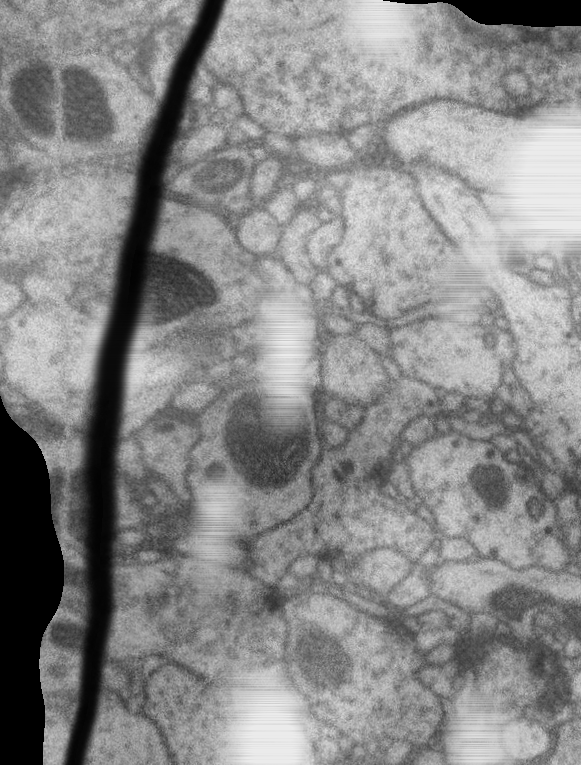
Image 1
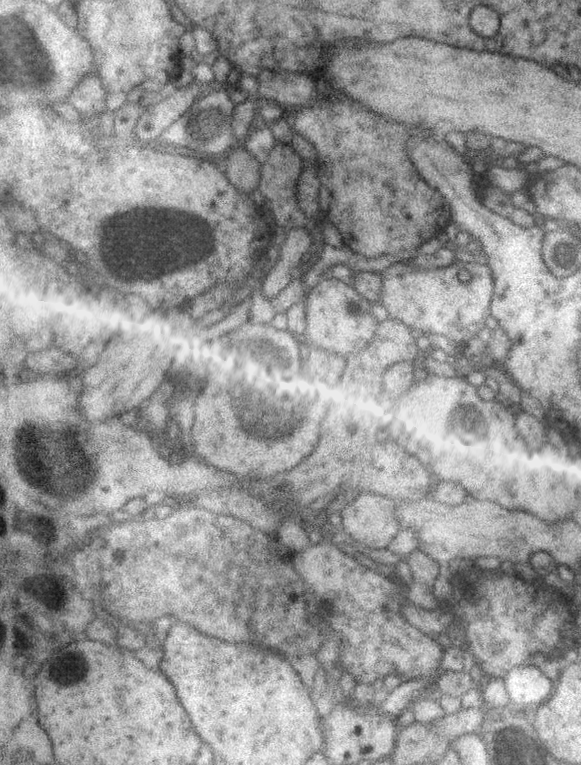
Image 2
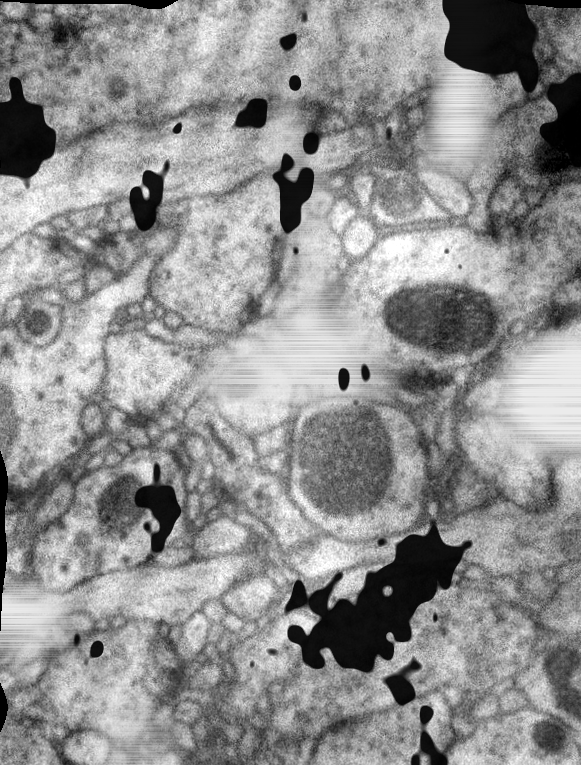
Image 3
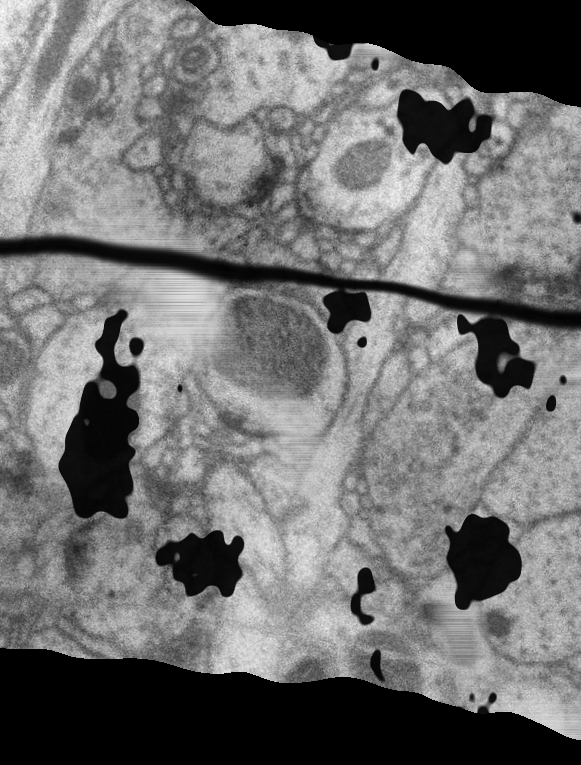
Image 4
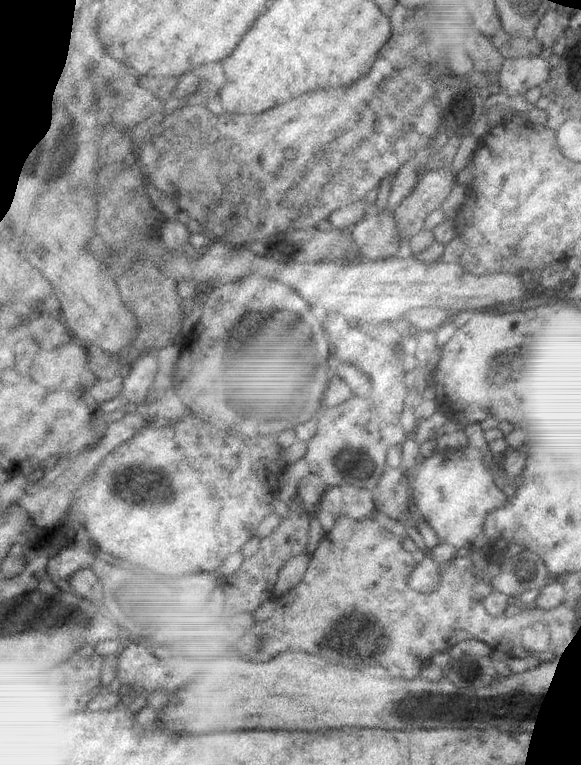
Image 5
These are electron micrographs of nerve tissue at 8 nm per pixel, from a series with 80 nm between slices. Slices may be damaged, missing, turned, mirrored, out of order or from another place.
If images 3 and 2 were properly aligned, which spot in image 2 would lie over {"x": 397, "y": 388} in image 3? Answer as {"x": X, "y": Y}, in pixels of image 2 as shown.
{"x": 202, "y": 318}

